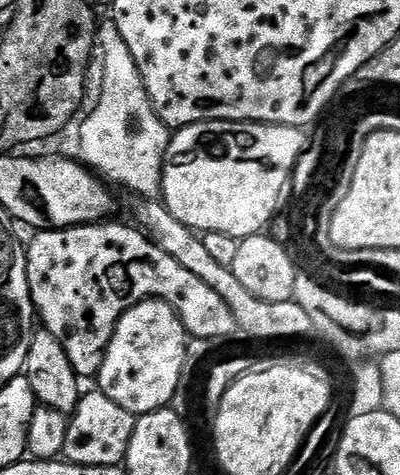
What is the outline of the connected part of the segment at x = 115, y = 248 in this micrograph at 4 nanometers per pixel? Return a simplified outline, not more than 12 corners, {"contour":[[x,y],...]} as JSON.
{"contour":[[139,227],[40,230],[32,306],[81,378],[122,314],[165,300],[189,337],[230,306]]}

